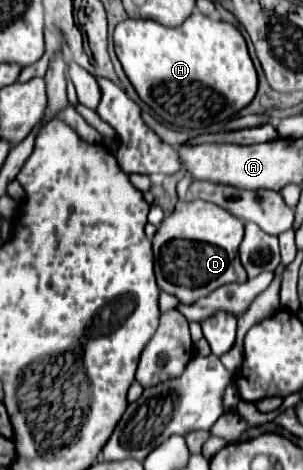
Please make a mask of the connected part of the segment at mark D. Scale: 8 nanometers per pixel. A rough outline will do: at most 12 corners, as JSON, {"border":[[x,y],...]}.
{"border":[[179,201],[153,237],[161,291],[245,283],[243,221]]}

